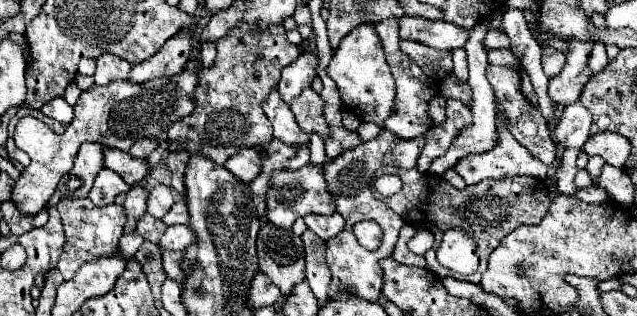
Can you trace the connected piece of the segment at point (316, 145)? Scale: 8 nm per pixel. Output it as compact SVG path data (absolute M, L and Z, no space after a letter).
M311 135L309 141L309 151L311 151L311 165L323 165L325 163L325 141L319 135Z

